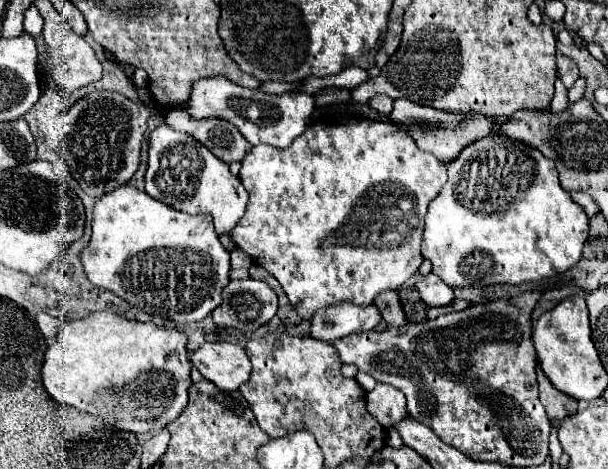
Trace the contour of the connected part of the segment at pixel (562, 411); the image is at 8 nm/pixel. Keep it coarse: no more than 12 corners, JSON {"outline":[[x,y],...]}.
{"outline":[[537,365],[539,399],[551,421],[577,411],[577,399],[553,387]]}

